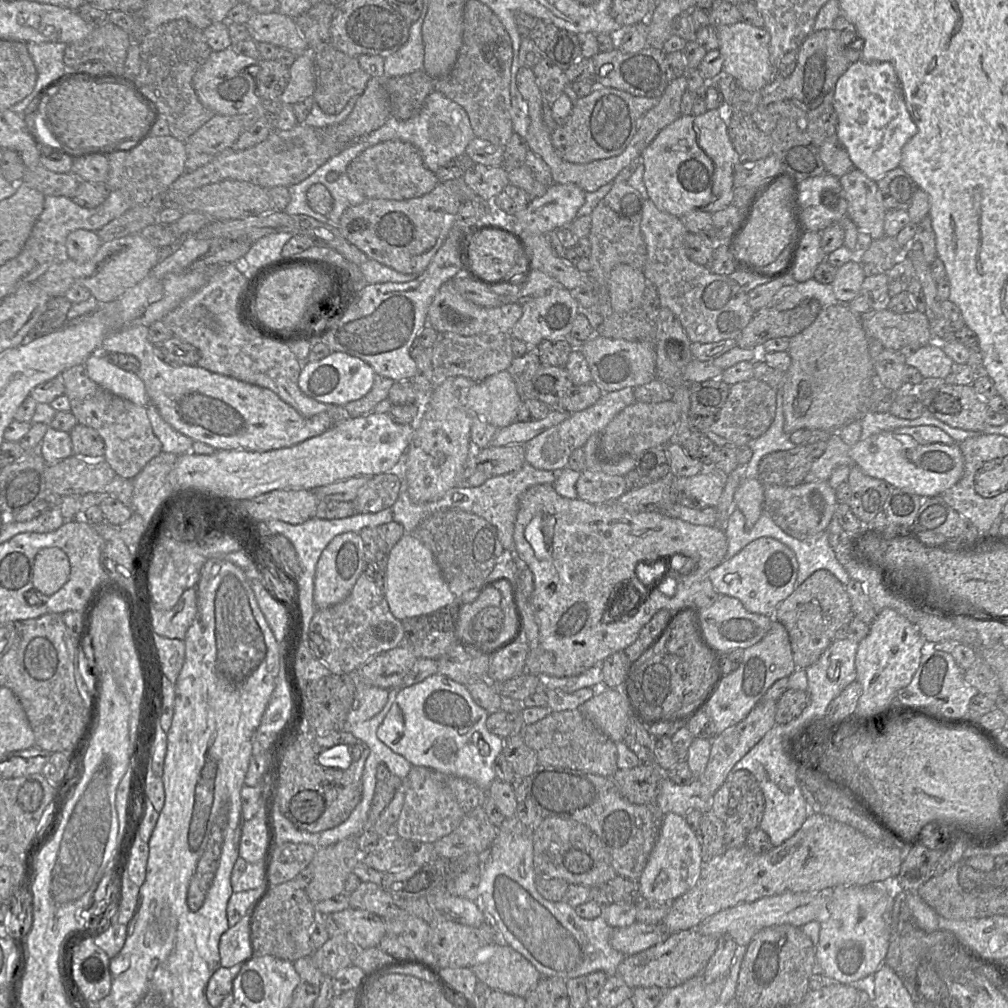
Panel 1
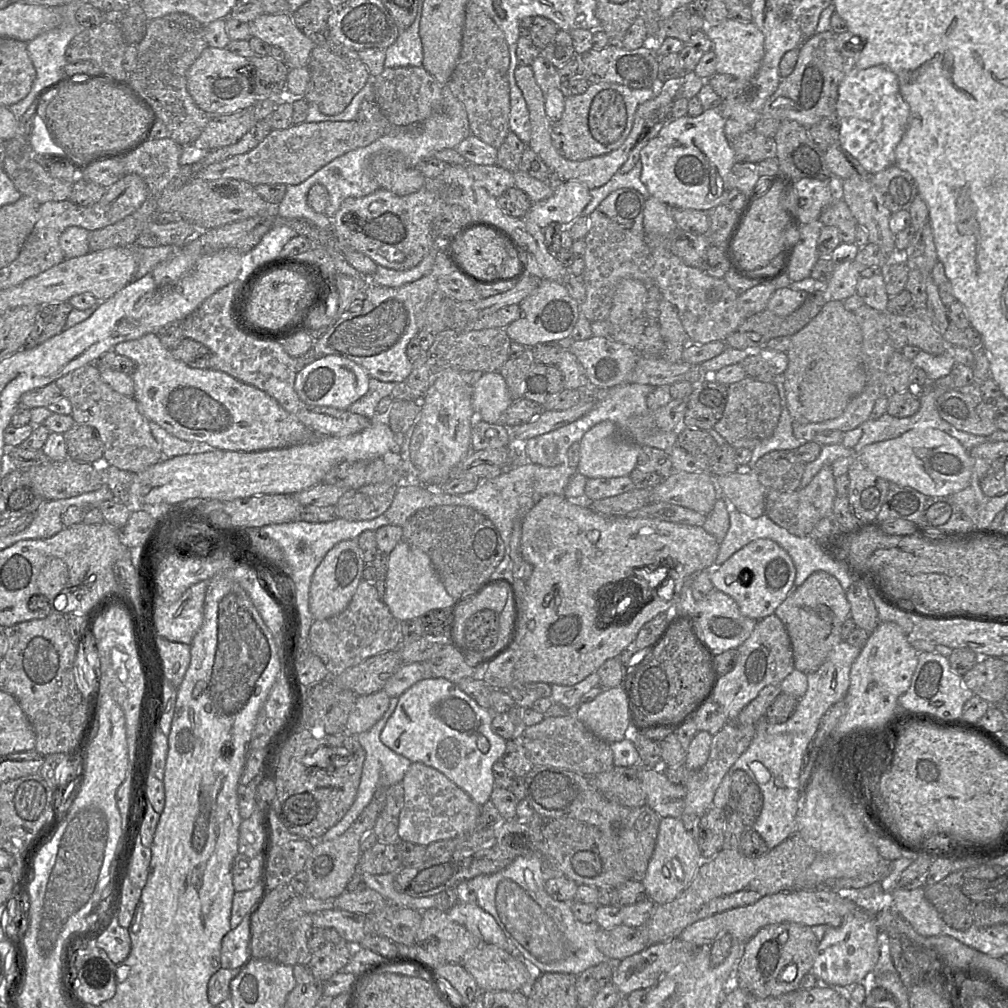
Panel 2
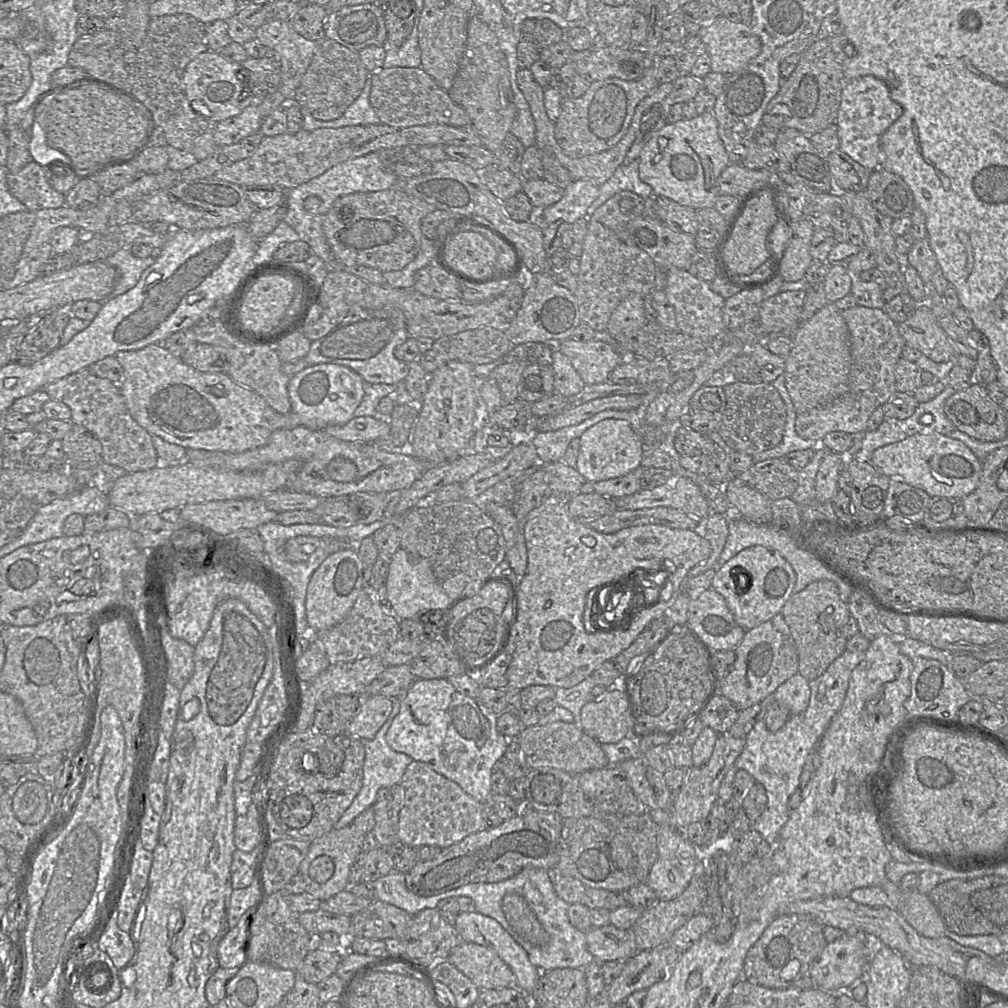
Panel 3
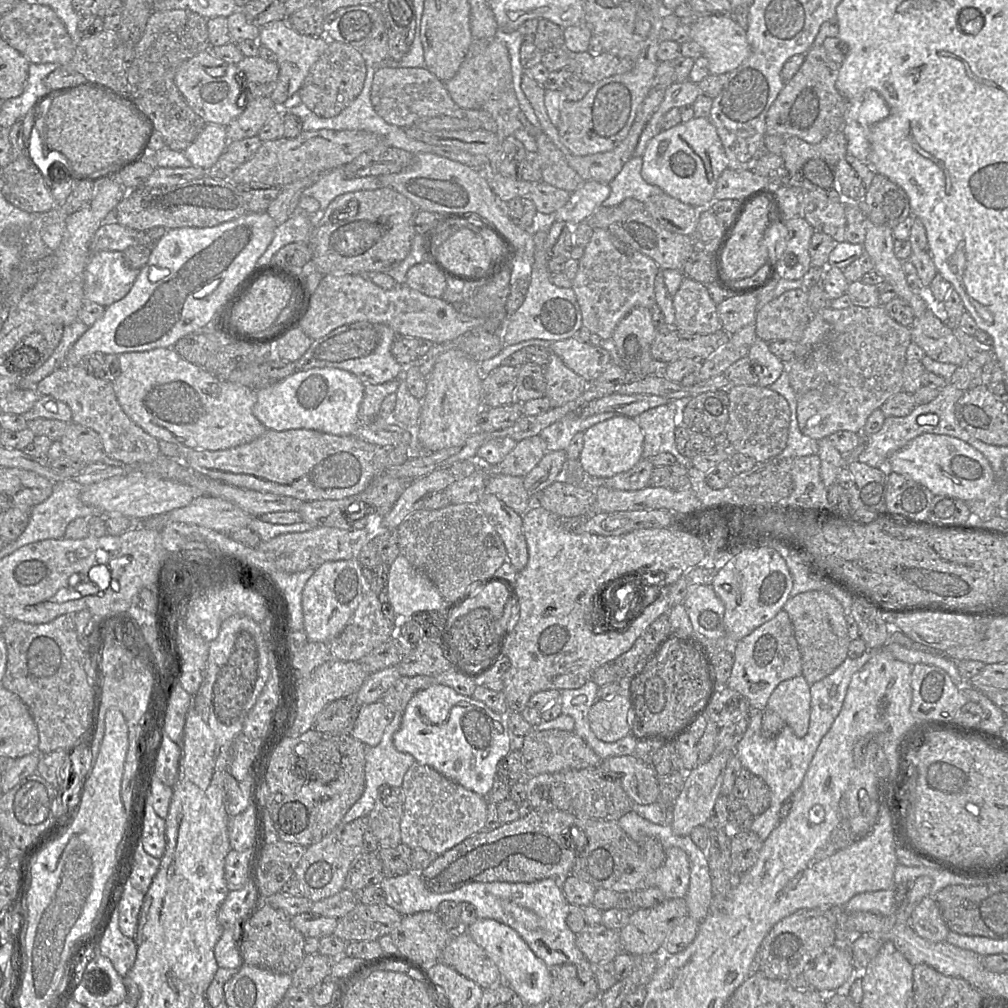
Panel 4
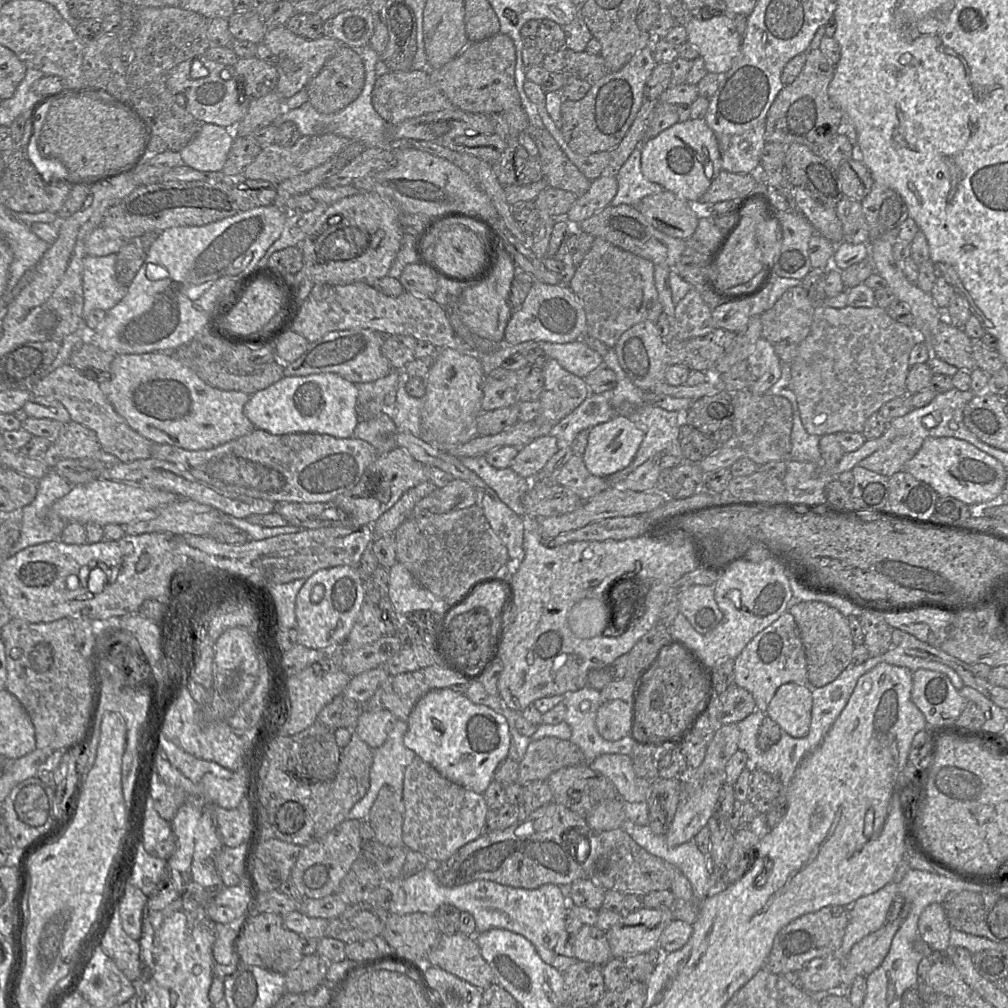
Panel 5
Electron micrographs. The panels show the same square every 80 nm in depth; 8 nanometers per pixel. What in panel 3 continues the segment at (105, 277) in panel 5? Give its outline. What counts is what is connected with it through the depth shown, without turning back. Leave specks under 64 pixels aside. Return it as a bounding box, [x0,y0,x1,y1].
[105,247,159,297]

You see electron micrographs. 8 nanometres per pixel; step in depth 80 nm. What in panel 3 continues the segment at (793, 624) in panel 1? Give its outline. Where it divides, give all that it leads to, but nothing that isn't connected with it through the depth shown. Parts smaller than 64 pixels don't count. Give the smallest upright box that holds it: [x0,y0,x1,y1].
[780,579,850,681]

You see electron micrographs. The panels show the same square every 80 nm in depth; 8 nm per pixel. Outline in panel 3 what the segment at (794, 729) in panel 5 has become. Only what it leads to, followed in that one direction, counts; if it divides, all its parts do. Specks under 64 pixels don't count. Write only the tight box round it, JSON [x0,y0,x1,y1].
[773,673,810,715]

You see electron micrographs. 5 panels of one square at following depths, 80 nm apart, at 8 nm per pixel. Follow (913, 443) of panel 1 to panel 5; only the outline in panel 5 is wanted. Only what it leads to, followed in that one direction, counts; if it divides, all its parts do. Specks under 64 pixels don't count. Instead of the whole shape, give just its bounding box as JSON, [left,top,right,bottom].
[904,437,1007,505]

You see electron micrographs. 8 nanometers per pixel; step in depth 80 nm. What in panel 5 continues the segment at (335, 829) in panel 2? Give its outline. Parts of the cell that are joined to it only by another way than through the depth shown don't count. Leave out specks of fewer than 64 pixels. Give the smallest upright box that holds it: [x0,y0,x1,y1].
[347,720,416,821]

